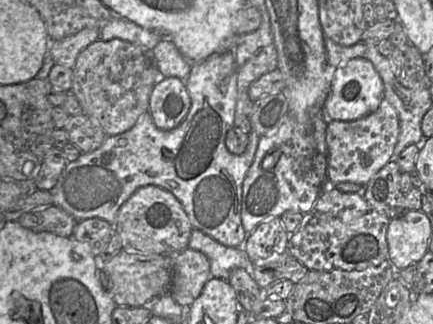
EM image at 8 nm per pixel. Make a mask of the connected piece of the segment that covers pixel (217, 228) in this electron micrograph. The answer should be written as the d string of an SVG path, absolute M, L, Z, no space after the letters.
M118 16L111 17L100 27L99 32L99 39L102 41L120 39L139 46L151 54L159 70L160 78L175 77L184 80L190 98L190 108L179 126L169 131L158 129L149 112L145 112L128 131L107 136L99 148L89 153L81 153L75 161L68 162L57 183L50 190L53 205L65 210L76 221L98 218L114 225L123 203L138 188L154 185L174 195L182 205L192 229L201 231L226 247L242 248L242 243L248 235L241 222L242 183L253 162L260 136L250 132L247 147L241 155L231 154L225 146L226 133L234 126L237 99L234 51L215 53L201 62L191 63L172 41L161 40L152 31Z

